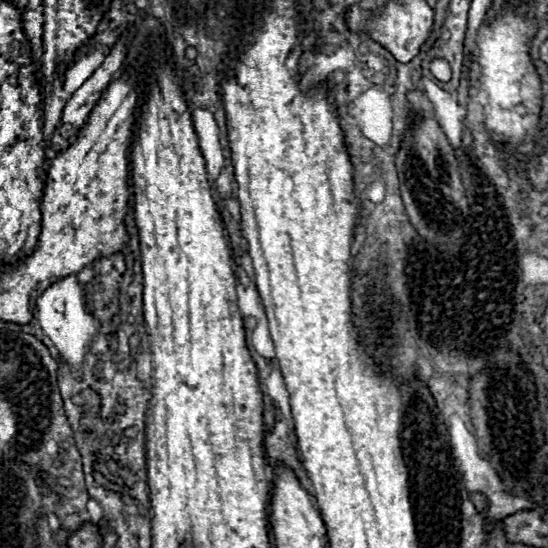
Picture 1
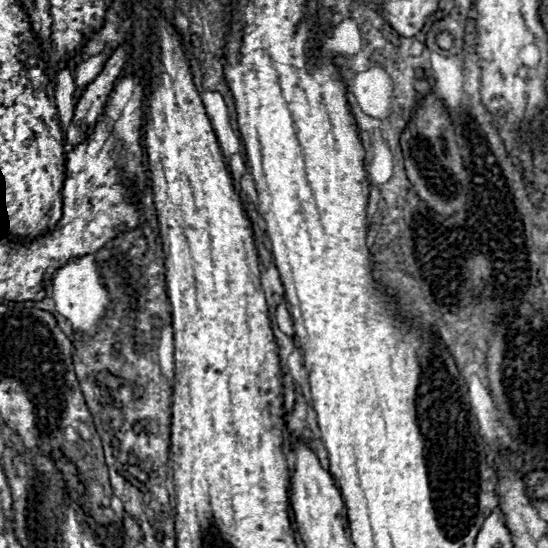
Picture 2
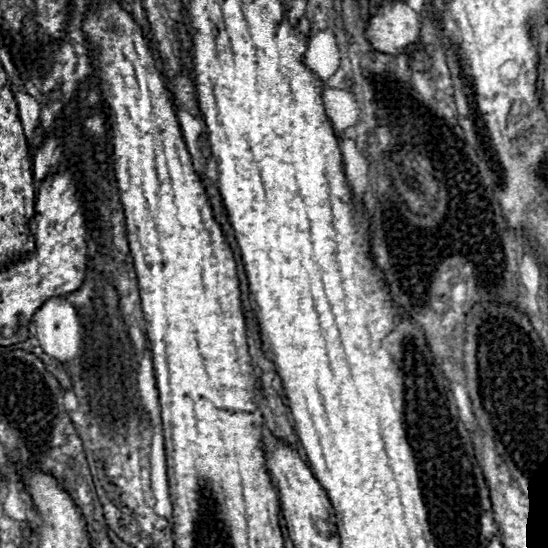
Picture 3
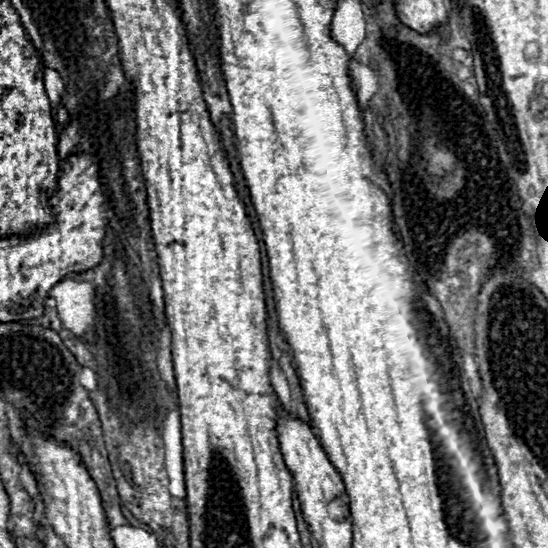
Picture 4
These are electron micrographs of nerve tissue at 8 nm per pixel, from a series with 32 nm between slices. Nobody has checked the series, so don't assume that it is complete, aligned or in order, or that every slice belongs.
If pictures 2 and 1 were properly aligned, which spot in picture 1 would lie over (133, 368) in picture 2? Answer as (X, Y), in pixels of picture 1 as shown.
(114, 387)

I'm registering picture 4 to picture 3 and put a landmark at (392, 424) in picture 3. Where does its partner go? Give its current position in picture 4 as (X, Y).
(409, 410)

